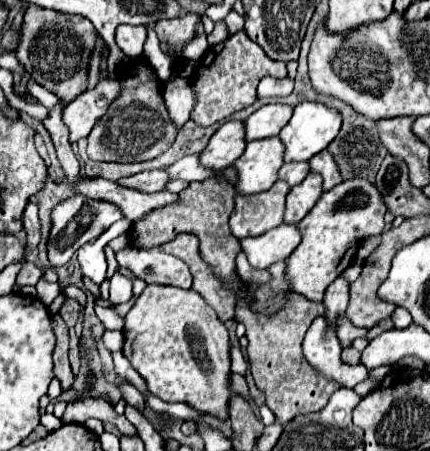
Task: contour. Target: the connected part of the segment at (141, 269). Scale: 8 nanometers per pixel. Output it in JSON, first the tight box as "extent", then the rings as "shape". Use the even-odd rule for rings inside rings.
{"extent":[115,248,193,288],"shape":[[[123,248],[115,254],[119,266],[129,268],[137,278],[143,278],[147,284],[167,284],[167,286],[177,286],[177,288],[191,288],[193,278],[177,256],[165,254],[159,248],[151,250],[137,250],[137,248]]]}

